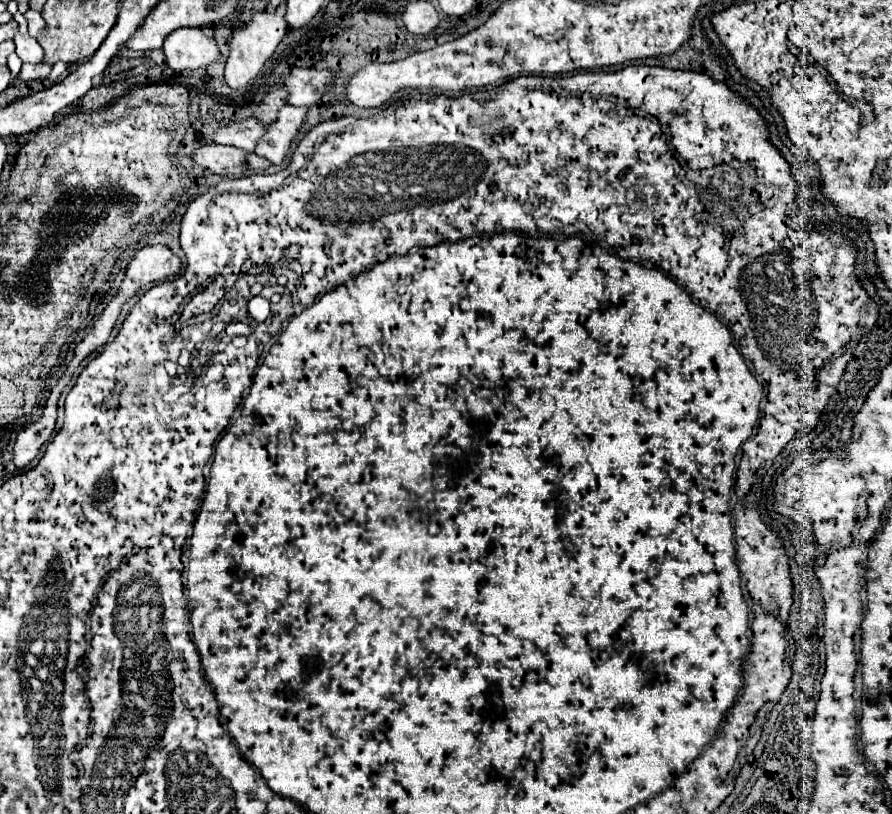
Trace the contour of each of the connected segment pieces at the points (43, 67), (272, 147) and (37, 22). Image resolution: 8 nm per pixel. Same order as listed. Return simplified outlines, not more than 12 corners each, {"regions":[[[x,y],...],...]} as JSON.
{"regions":[[[47,62],[23,64],[17,78],[21,82],[45,78],[51,72]],[[285,104],[255,146],[255,154],[281,164],[305,124],[307,108]],[[27,10],[29,34],[37,36],[37,32],[45,30],[45,22],[39,12]]]}

